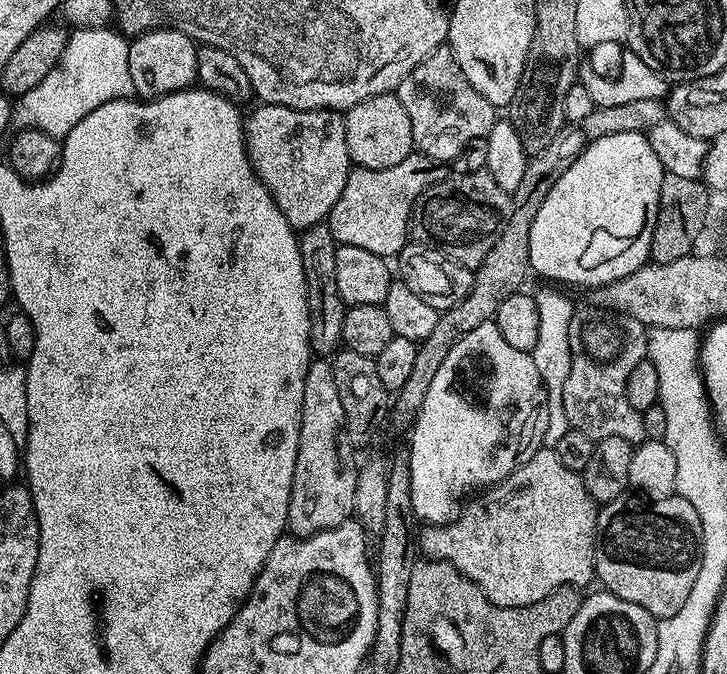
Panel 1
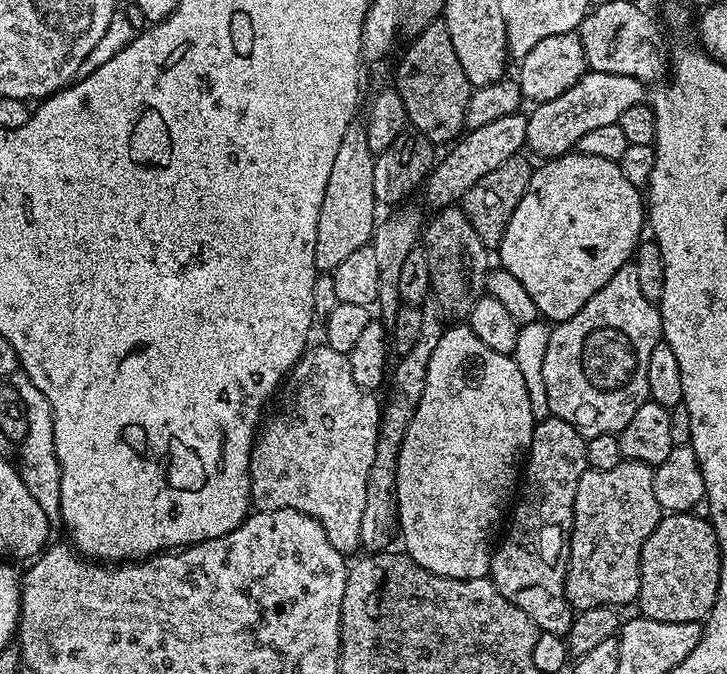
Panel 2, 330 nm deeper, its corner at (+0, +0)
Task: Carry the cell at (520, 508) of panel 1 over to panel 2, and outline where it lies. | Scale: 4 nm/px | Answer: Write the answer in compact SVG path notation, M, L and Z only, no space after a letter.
M623 459L611 470L589 468L582 474L578 482L578 492L574 494L568 577L564 580L564 596L573 609L584 612L594 607L635 605L639 601L642 546L646 538L654 534L661 519L662 509L658 506L653 465Z

